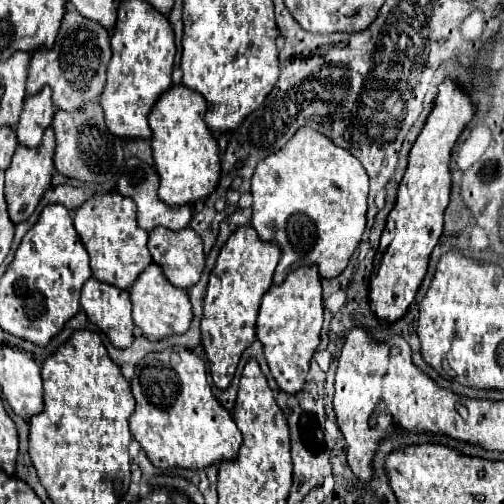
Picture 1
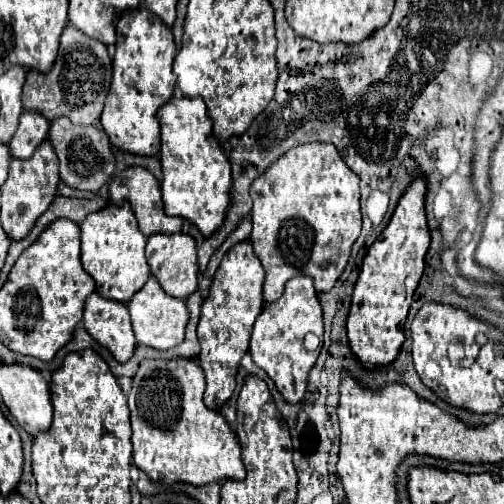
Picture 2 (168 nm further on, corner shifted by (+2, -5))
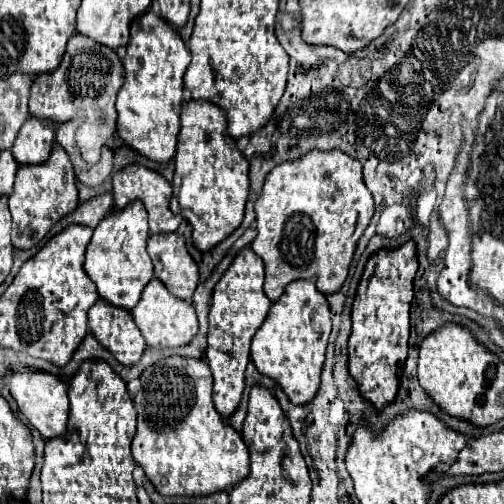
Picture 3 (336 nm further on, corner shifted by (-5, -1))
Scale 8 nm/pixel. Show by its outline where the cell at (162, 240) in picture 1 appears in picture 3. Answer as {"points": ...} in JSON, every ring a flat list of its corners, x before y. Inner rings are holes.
{"points":[[176,232,156,234,148,240,148,254,154,264,154,276,170,294,190,300,198,286,198,266,186,250,184,238]]}

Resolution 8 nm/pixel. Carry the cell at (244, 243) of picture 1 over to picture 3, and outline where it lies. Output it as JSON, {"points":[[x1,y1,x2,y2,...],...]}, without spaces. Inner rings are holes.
{"points":[[246,246,238,252,226,274,214,288,210,306,210,328,208,328,208,348,206,362,214,376,214,406,222,418,230,418,238,408,244,392,244,370,250,362,250,340,262,326,272,302,266,298,264,290,264,264,260,256]]}

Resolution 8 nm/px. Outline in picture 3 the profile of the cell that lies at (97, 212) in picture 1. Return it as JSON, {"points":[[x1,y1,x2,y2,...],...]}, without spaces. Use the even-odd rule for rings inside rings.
{"points":[[138,200,130,202,122,210,114,208,108,214,108,218,100,222,86,248,86,262,84,262,84,270,96,284,100,298,124,310,132,310,138,304,144,286,154,278,152,262,146,252,148,238,150,232,148,232,146,210]]}

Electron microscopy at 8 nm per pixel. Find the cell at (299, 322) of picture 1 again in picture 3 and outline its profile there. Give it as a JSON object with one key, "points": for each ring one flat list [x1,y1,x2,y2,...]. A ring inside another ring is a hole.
{"points":[[296,280,286,286,278,302,272,304,264,324,252,338,250,358,256,370,276,380,292,404,302,406,314,400,320,388,320,372,330,336,330,308,326,296,310,280]]}

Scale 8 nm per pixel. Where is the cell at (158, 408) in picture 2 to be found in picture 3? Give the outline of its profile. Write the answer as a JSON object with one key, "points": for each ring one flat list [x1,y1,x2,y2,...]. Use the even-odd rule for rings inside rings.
{"points":[[170,356,146,368,140,376,142,388,134,396,138,412,138,430,132,440,132,458,162,496,208,496,228,490,250,474,248,450,242,436,228,424,212,402,212,374,206,362,182,356]]}

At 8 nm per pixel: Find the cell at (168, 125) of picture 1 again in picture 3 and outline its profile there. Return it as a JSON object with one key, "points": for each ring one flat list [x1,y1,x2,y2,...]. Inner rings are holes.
{"points":[[190,100,184,104,174,162,176,172,172,180,174,194,170,210,182,214,192,226,192,244,200,252,208,252,242,224,250,188,248,160,238,150,236,140,228,134,226,112,204,100]]}

